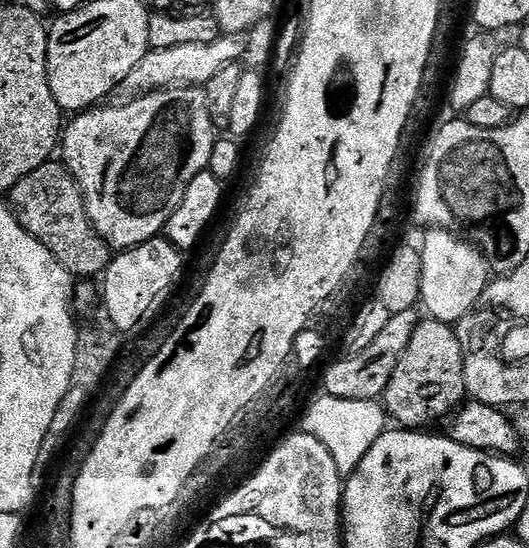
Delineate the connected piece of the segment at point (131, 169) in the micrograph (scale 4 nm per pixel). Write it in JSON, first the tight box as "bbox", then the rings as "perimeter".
{"bbox":[59,86,219,251],"perimeter":[[[171,86],[167,90],[151,90],[147,94],[130,97],[122,106],[102,105],[78,113],[73,123],[64,127],[59,143],[64,165],[69,167],[85,197],[85,207],[98,234],[114,251],[129,250],[164,231],[167,220],[187,184],[209,169],[211,148],[219,137],[213,125],[207,96],[200,86]]]}

